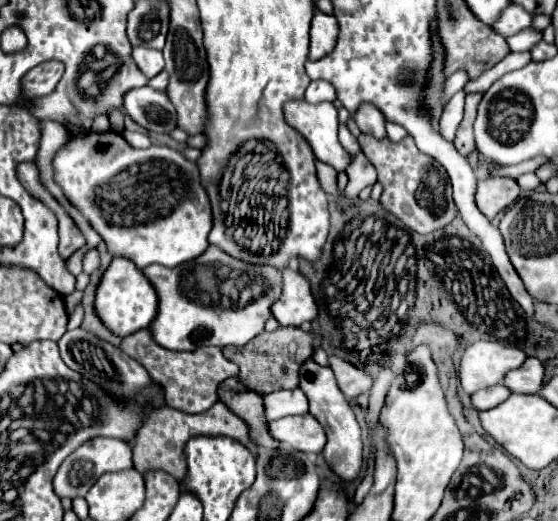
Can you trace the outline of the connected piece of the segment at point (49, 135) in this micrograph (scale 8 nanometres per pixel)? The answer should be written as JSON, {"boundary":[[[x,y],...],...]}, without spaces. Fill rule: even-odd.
{"boundary":[[[43,121],[41,123],[41,149],[39,149],[39,157],[37,157],[37,167],[41,169],[41,177],[43,181],[49,185],[53,179],[53,157],[55,153],[71,139],[71,133],[53,121]]]}

